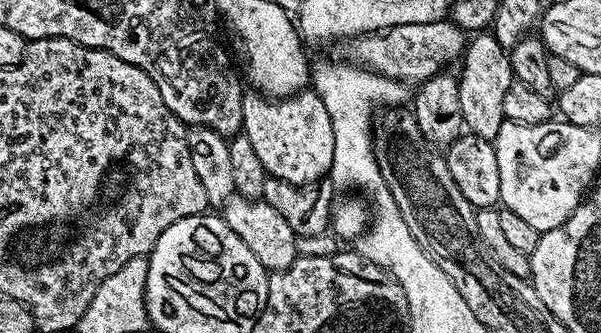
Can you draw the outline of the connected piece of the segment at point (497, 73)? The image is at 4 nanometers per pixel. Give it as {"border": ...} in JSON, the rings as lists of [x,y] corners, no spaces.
{"border":[[[479,33],[468,42],[462,63],[463,68],[457,71],[457,78],[461,89],[463,126],[470,134],[493,141],[505,121],[505,93],[509,93],[509,85],[513,82],[508,48],[502,47],[494,34]]]}

